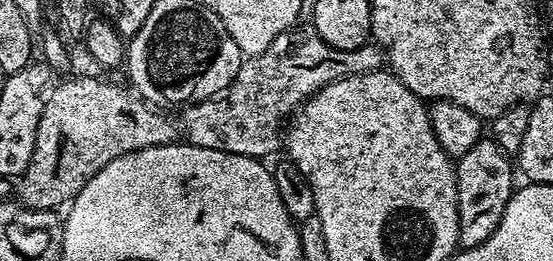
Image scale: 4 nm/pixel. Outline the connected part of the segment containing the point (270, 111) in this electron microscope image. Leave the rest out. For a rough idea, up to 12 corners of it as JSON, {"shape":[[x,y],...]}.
{"shape":[[296,25],[244,58],[214,99],[184,106],[195,147],[262,160],[322,87],[378,71]]}

